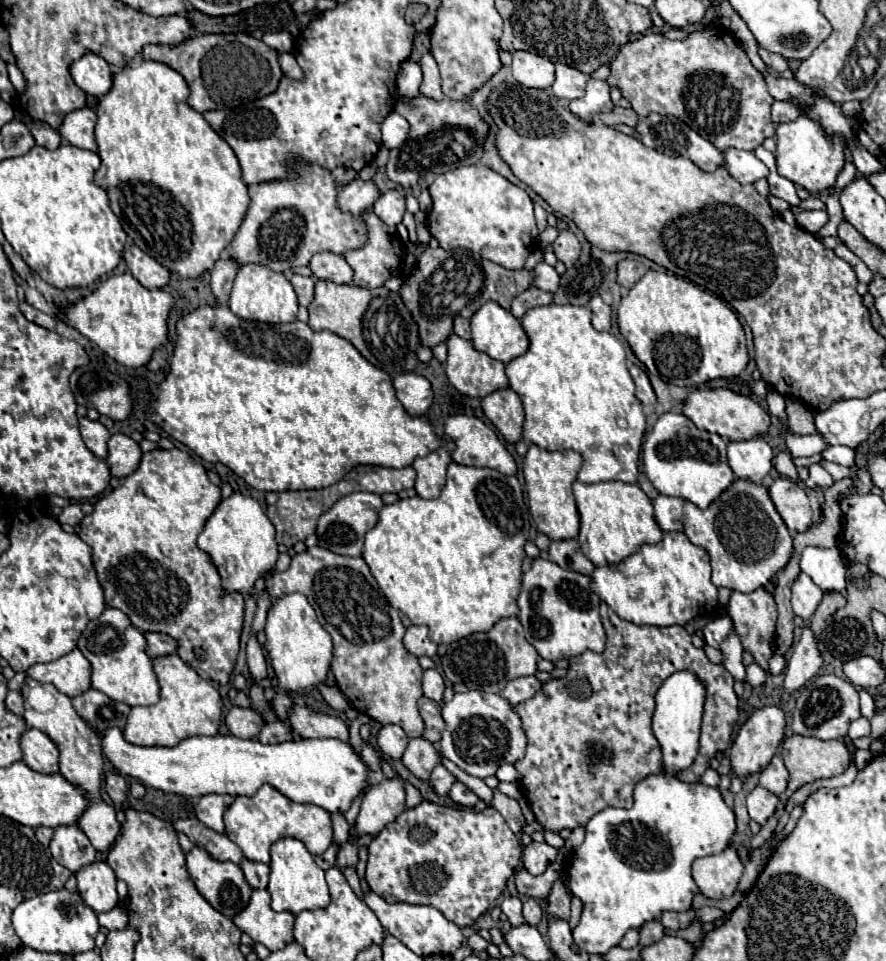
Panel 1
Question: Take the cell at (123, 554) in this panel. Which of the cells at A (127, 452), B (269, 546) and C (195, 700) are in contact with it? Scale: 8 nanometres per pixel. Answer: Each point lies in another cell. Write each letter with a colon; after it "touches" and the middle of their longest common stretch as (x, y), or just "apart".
A: touches (136, 469)
B: touches (211, 556)
C: touches (192, 666)

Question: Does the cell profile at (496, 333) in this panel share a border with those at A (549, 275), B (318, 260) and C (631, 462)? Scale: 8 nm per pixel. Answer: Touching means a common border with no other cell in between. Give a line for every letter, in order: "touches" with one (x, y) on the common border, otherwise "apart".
A: apart
B: apart
C: touches (528, 345)

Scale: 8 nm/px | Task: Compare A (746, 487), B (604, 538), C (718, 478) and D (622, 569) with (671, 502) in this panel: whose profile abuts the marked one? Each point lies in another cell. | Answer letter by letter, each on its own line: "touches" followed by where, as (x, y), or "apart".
A: touches (682, 515)
B: touches (655, 518)
C: touches (673, 495)
D: touches (672, 530)

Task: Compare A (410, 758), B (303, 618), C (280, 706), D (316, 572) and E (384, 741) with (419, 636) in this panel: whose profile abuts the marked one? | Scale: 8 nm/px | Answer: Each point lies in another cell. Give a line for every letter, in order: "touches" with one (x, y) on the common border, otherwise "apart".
A: apart
B: apart
C: apart
D: touches (405, 646)
E: apart

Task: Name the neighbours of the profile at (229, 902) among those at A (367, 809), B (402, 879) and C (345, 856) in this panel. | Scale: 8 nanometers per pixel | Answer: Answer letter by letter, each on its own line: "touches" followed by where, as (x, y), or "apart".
A: apart
B: apart
C: apart

